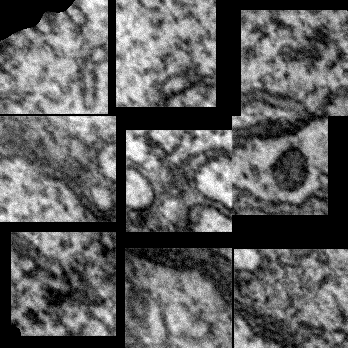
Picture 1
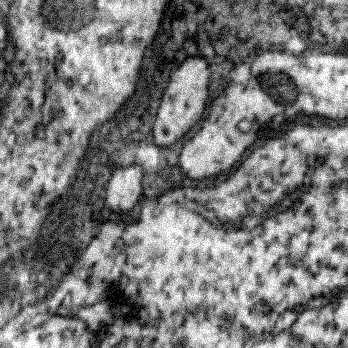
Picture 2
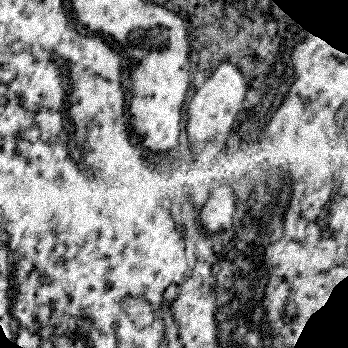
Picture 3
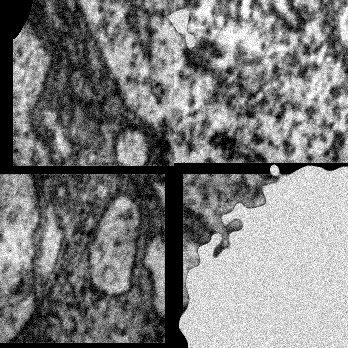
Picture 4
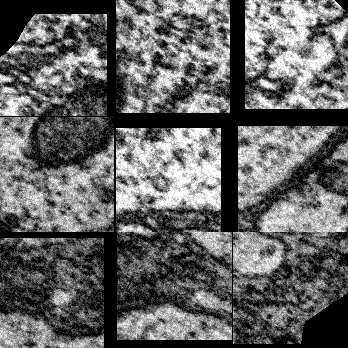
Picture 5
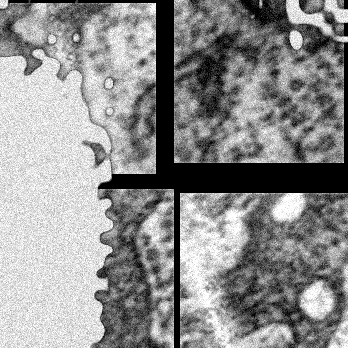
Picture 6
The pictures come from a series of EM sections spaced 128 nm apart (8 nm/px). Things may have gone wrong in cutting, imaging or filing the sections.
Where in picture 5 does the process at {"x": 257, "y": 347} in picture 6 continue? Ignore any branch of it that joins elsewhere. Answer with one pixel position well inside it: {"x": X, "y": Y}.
{"x": 242, "y": 252}

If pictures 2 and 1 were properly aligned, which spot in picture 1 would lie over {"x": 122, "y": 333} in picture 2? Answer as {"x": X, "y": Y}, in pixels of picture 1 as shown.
{"x": 42, "y": 59}

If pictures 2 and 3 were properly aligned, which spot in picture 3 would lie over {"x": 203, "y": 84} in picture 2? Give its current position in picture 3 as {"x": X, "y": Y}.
{"x": 200, "y": 86}

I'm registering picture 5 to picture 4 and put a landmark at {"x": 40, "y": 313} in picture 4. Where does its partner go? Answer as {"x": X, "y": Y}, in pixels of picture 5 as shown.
{"x": 284, "y": 325}

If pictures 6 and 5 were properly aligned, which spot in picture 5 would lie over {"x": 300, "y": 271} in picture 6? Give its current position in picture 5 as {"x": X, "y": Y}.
{"x": 132, "y": 257}

